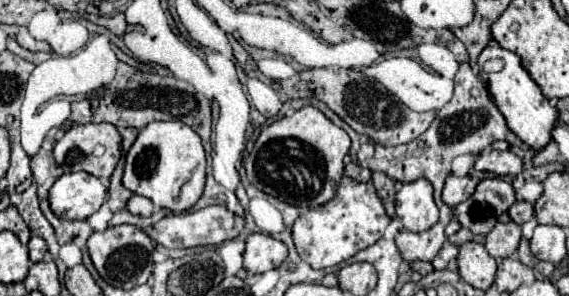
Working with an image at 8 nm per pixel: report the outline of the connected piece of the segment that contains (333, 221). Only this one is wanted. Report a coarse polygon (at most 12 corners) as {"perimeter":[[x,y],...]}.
{"perimeter":[[341,178],[293,224],[311,268],[375,244],[389,216],[371,182]]}

